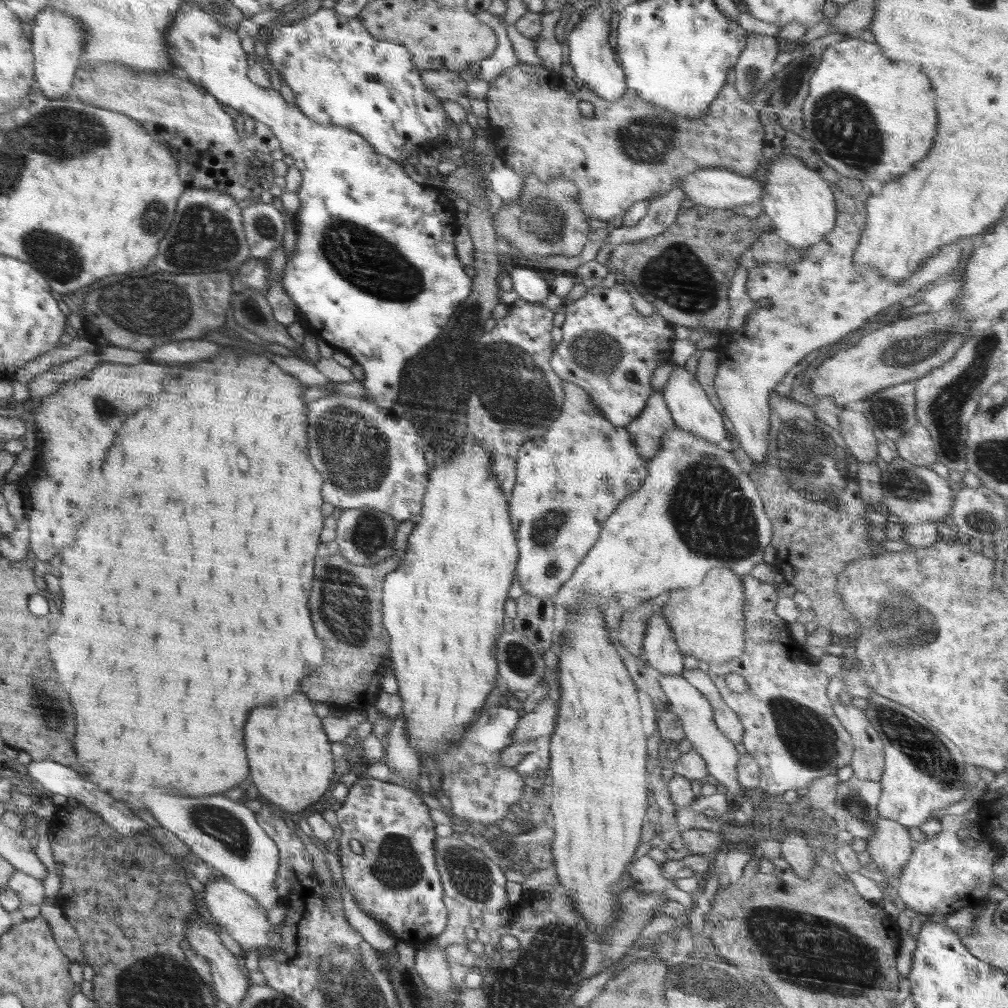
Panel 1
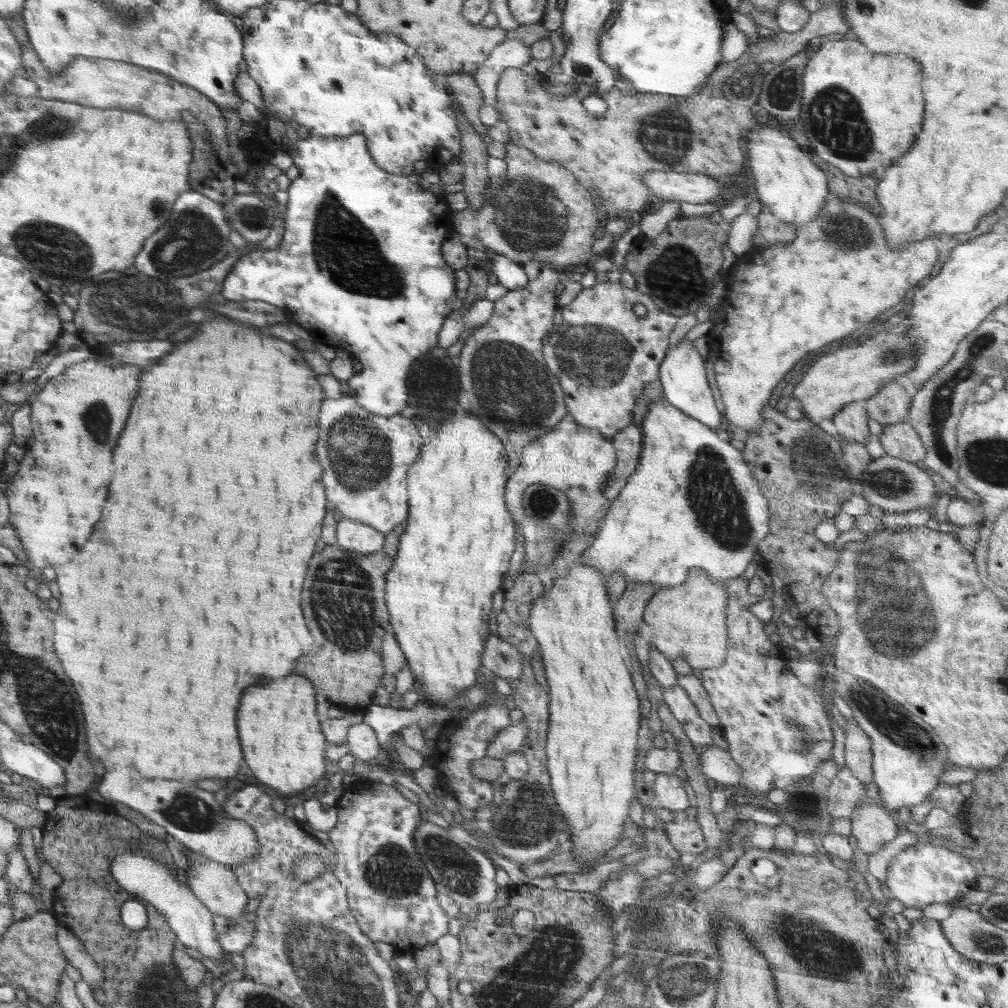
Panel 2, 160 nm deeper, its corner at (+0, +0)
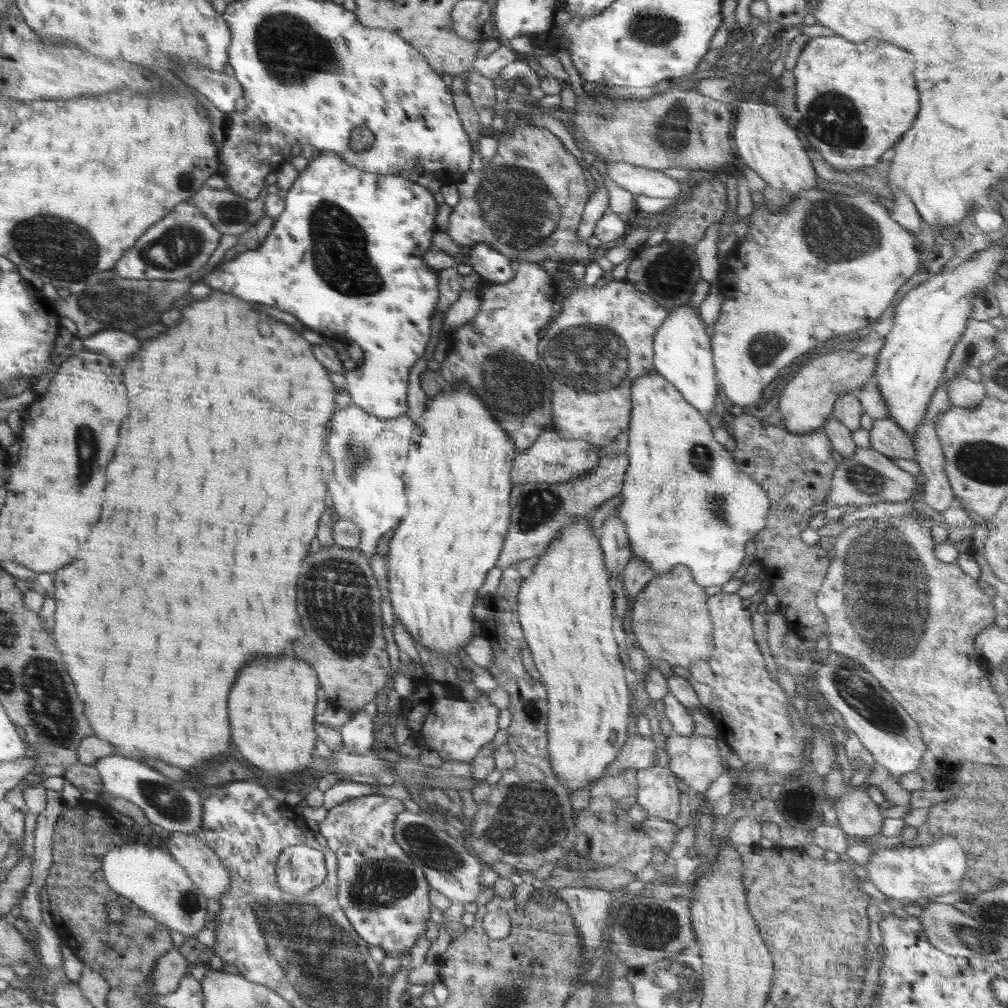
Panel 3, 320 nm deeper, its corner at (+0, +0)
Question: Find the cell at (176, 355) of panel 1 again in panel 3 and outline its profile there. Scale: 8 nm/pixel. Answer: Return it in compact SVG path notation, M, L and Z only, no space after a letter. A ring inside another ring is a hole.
M114 329L99 330L81 341L84 350L102 353L111 360L128 360L140 346L132 334Z

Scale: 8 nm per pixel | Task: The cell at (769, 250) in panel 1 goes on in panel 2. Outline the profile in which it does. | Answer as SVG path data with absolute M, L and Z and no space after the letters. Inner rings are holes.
M762 203L756 222L758 222L758 229L753 239L753 246L759 249L764 250L772 243L791 243L796 239L797 232L794 228L780 222L780 219L775 217L769 206L764 203Z

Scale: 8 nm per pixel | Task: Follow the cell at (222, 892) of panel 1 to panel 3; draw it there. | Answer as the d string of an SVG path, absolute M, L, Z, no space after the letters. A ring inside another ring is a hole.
M171 832L167 850L179 862L206 898L219 900L231 888L231 873L210 847L194 833Z

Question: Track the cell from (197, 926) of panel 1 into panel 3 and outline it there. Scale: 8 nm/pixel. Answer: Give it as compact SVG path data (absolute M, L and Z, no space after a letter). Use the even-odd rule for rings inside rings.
M134 841L108 850L102 861L107 885L147 910L153 919L177 930L186 939L195 938L194 934L204 928L206 897L168 850L148 848Z

